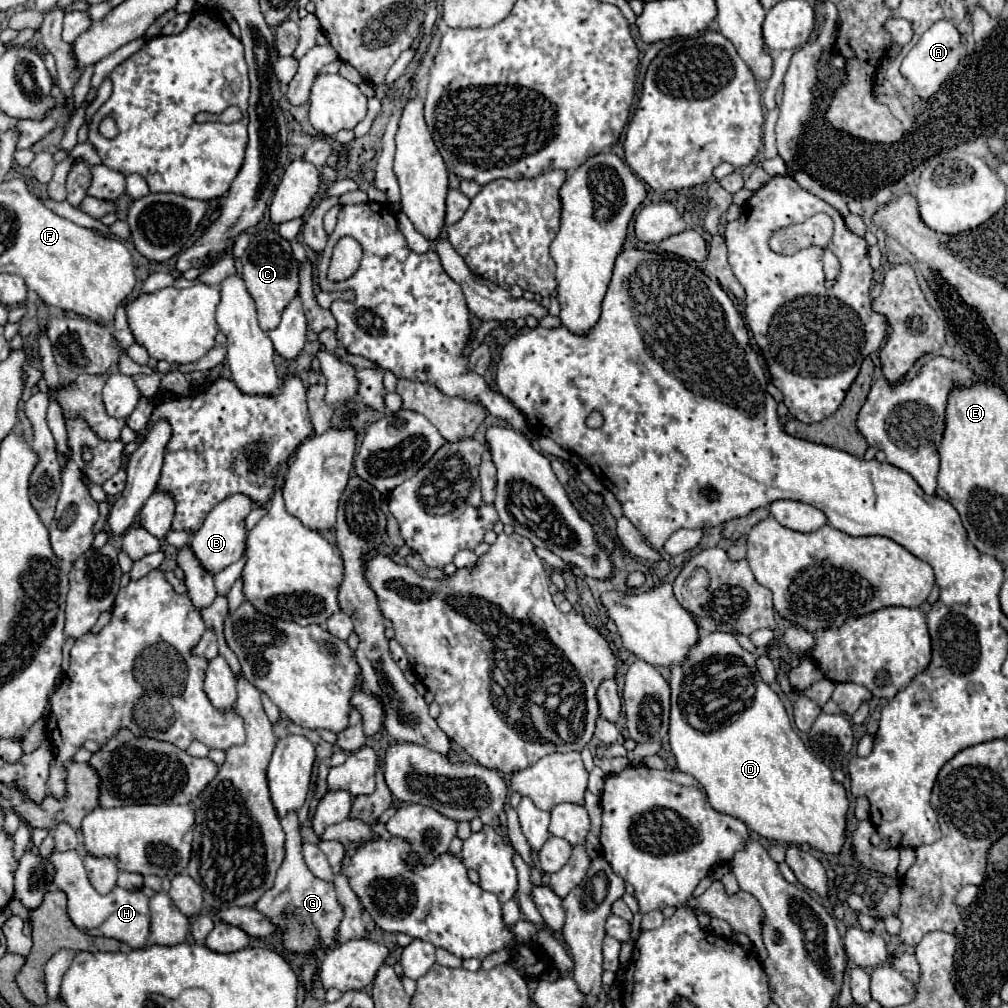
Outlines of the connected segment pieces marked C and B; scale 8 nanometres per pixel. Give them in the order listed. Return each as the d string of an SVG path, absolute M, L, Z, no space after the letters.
M260 231L250 239L250 245L242 255L242 265L242 279L246 281L246 287L256 301L260 327L264 331L270 331L280 323L280 313L284 311L284 305L288 305L288 301L292 301L292 297L298 293L298 269L292 257L290 241L282 239L274 231Z
M232 495L228 499L224 499L222 503L218 503L206 517L206 521L202 523L202 527L192 535L190 541L190 549L196 555L196 559L200 561L200 565L210 573L216 575L222 569L226 569L228 565L236 563L242 553L244 553L244 537L246 537L246 527L244 527L244 517L252 511L252 501L248 501L248 497L244 495Z

